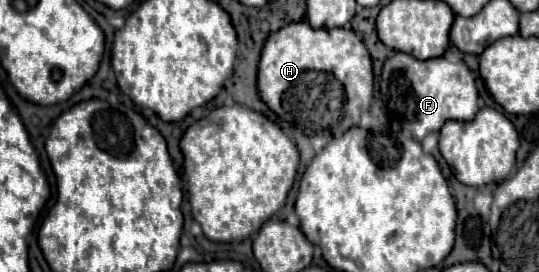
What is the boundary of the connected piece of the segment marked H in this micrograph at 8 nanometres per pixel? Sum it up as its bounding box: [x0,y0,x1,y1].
[258,20,374,136]

